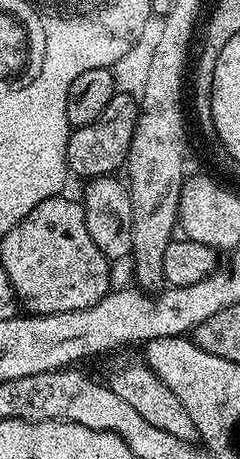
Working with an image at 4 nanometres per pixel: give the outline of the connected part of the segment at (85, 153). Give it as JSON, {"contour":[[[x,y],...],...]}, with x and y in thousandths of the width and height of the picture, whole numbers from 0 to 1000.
{"contour":[[[492,198],[475,216],[458,216],[458,227],[408,248],[408,259],[388,259],[379,268],[354,272],[313,275],[288,288],[275,312],[275,355],[288,379],[304,388],[350,386],[346,390],[496,379],[521,366],[579,248],[579,218],[517,198]]]}

